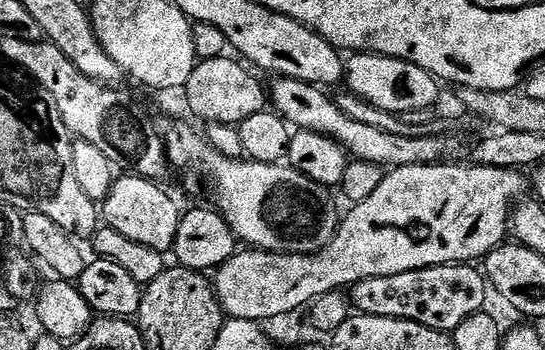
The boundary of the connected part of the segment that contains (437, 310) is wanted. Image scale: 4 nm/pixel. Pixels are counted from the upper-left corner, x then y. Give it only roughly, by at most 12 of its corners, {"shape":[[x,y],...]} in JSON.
{"shape":[[470,262],[353,284],[361,315],[453,334],[481,312]]}

